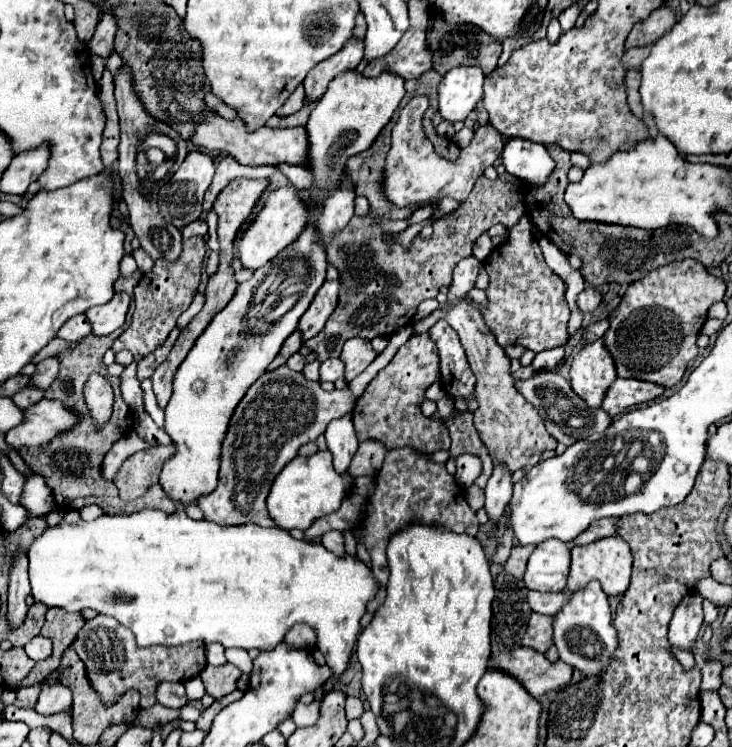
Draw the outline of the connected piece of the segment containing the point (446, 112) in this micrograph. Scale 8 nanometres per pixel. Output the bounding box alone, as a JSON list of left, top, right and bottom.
[438,65,486,123]

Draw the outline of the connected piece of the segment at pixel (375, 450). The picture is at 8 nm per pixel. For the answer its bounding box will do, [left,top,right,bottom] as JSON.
[348,441,388,477]

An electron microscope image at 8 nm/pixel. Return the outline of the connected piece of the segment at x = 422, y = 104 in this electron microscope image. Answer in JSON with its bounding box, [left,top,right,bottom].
[382,95,504,207]

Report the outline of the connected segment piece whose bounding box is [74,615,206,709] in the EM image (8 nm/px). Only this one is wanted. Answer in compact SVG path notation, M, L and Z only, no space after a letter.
M98 615L86 621L74 641L74 649L86 665L92 687L102 695L104 701L110 703L124 691L136 689L142 695L142 709L148 709L156 703L154 689L160 681L186 681L196 677L206 667L204 643L188 643L178 647L152 645L140 649L136 645L134 633L108 615Z

